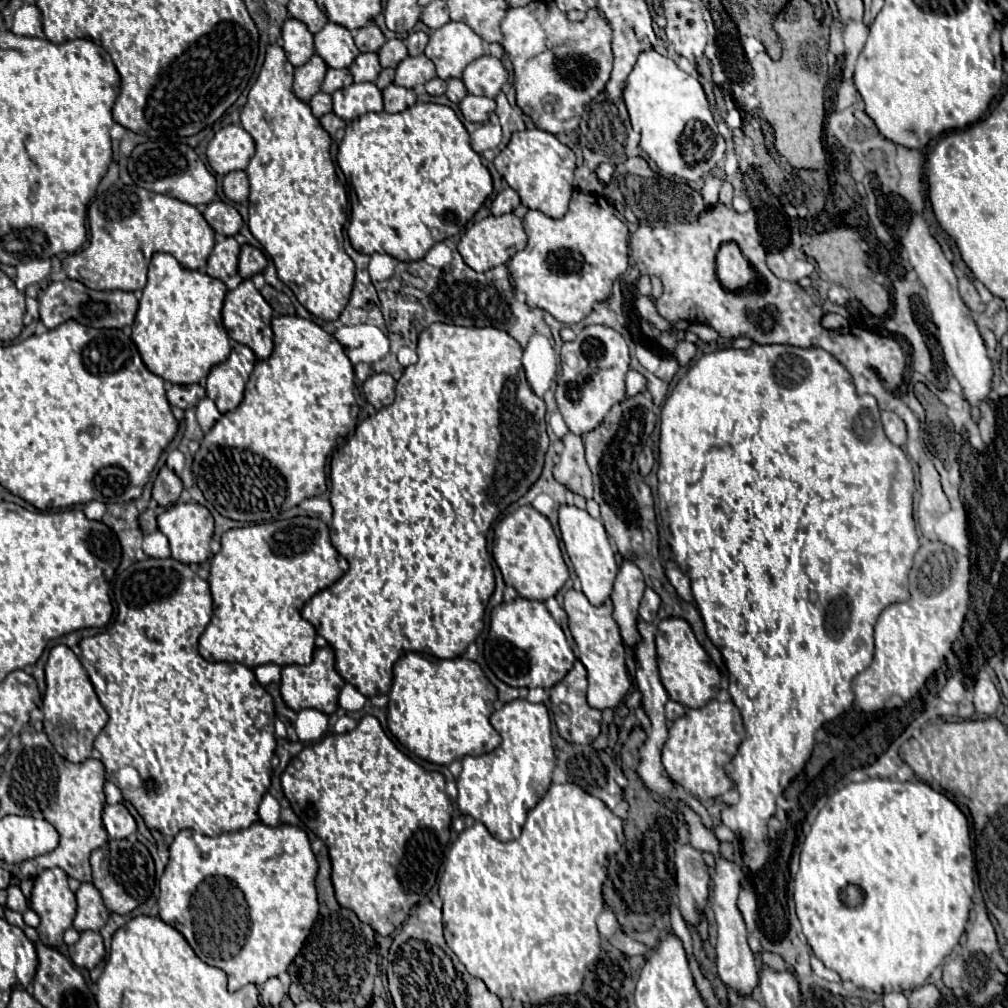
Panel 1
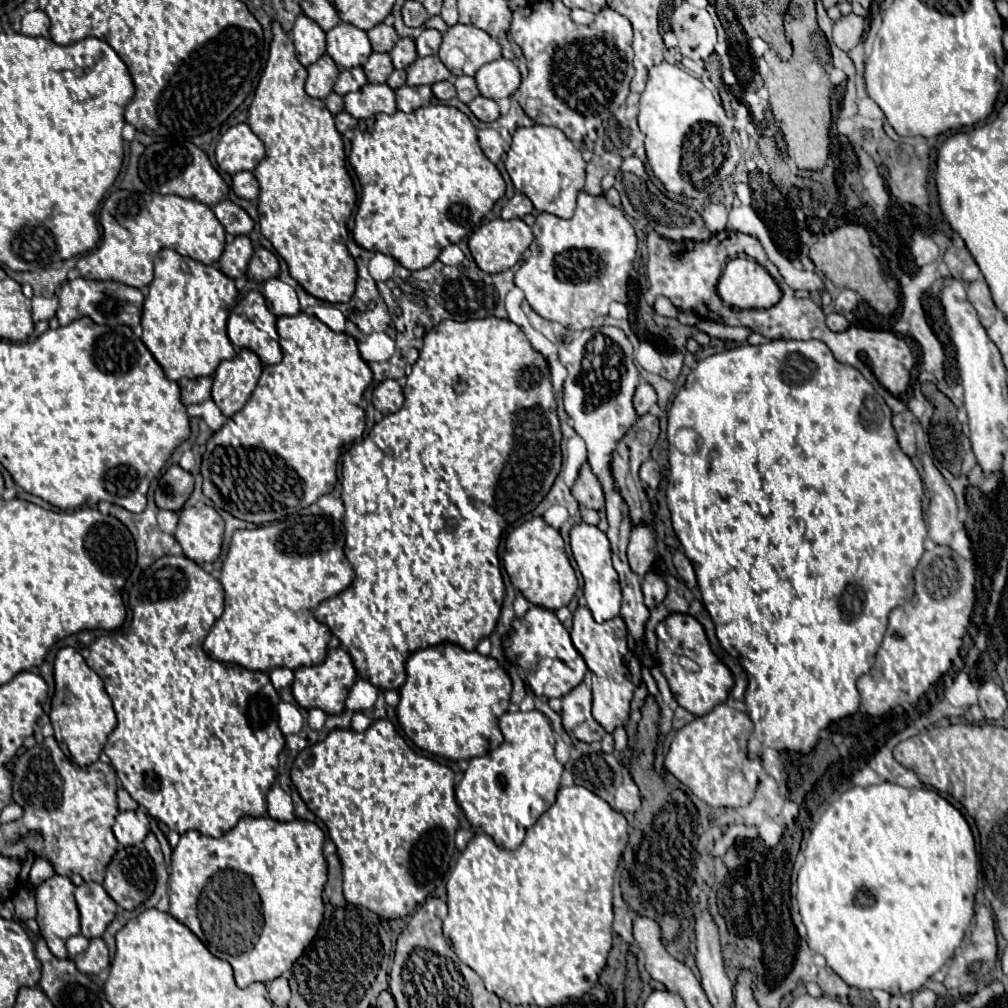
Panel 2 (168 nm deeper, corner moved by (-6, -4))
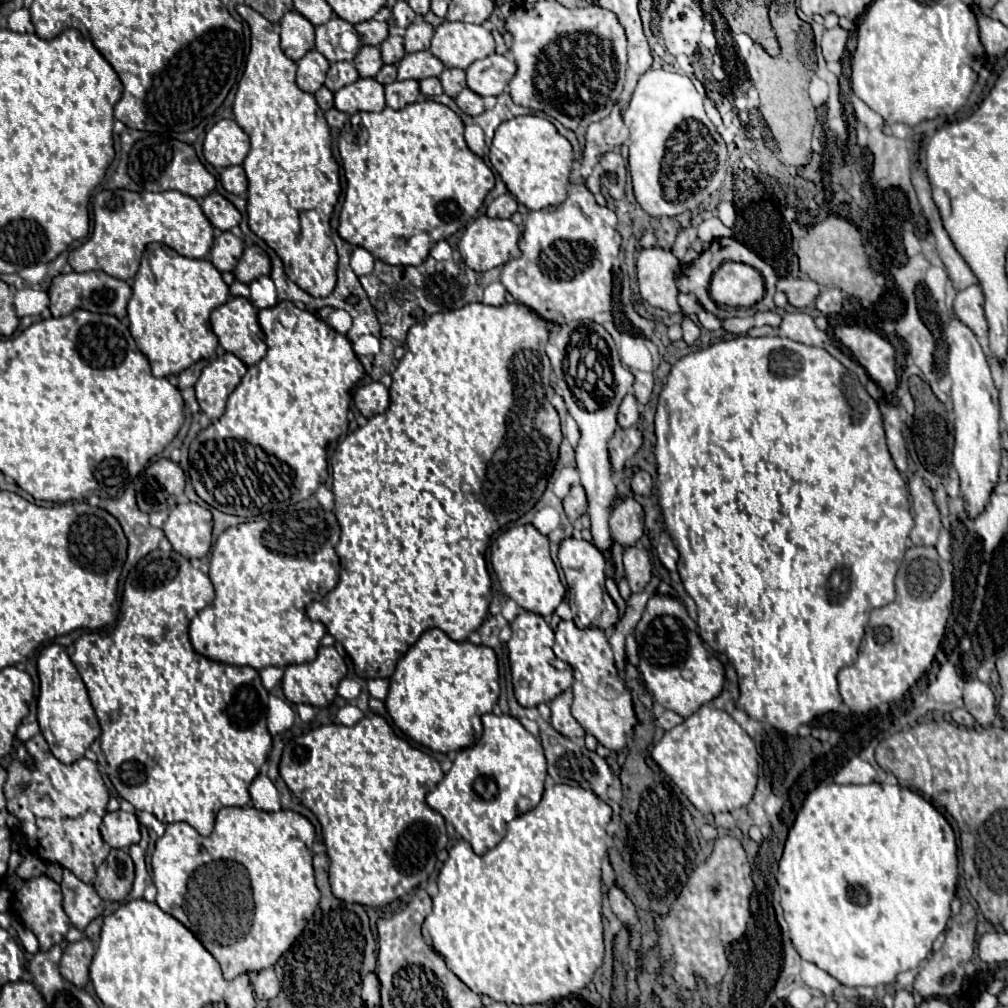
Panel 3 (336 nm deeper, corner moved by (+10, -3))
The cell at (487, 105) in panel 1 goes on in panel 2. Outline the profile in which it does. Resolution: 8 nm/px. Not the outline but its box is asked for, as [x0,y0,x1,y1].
[468,95,500,123]

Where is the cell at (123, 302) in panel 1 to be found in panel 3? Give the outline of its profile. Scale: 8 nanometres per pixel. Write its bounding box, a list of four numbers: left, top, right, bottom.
[48,272,132,320]

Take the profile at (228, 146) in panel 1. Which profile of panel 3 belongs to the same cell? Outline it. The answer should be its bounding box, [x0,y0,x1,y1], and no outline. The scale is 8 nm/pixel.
[204,120,250,168]

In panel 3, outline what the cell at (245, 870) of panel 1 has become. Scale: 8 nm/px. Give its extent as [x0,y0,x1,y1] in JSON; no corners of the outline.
[152,806,320,980]

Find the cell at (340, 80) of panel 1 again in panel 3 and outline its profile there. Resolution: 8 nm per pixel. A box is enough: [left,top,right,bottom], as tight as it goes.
[326,62,360,92]

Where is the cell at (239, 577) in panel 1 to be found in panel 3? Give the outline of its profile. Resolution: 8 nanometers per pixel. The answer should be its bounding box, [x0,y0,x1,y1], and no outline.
[190,506,340,670]

